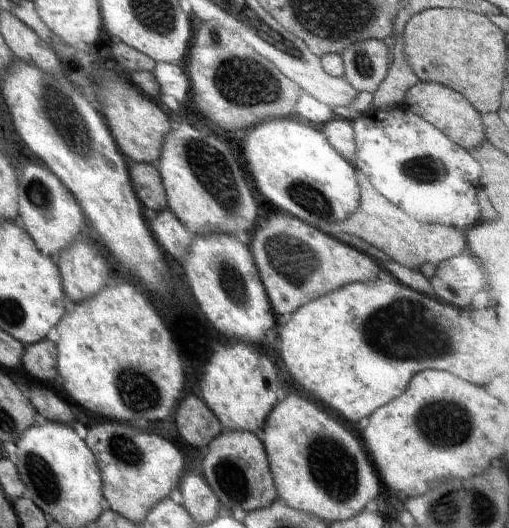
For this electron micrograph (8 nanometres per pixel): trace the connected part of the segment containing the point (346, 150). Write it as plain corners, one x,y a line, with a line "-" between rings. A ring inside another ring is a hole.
333,118
325,123
323,133
341,157
350,163
354,161
356,143
352,120

